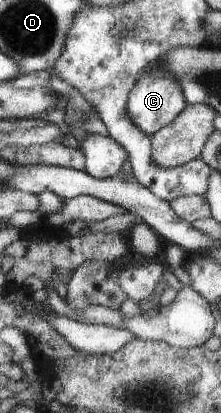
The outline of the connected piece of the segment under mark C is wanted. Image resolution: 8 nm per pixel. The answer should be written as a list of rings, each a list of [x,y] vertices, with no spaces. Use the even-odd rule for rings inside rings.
[[[152,62],[139,73],[132,90],[128,93],[128,100],[126,100],[128,120],[136,128],[140,128],[140,132],[144,132],[149,137],[168,122],[172,122],[172,118],[176,114],[180,114],[186,106],[184,96],[182,96],[182,88],[172,78],[172,74],[168,74],[164,70],[154,70],[150,66],[152,66]]]

